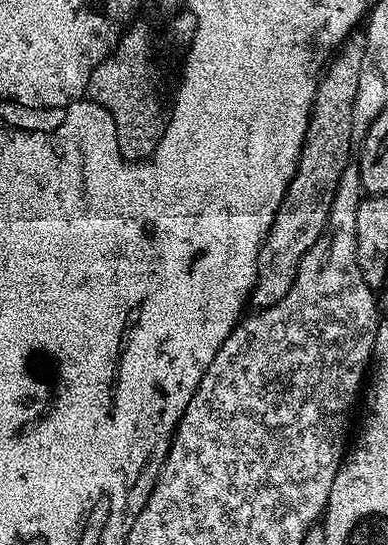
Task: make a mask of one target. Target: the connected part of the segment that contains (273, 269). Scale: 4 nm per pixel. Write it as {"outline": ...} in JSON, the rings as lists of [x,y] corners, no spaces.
{"outline":[[[352,35],[332,56],[320,76],[315,106],[311,108],[311,119],[307,124],[307,134],[299,156],[299,166],[281,199],[281,207],[277,207],[277,215],[259,252],[256,283],[251,290],[250,300],[250,304],[259,309],[267,309],[285,299],[289,287],[293,287],[293,279],[305,251],[309,251],[309,247],[317,243],[323,228],[327,226],[341,175],[345,175],[347,166],[353,161],[351,141],[354,142],[356,136],[351,112],[353,101],[357,99],[357,85],[361,80],[361,59],[365,59],[363,38]]]}

